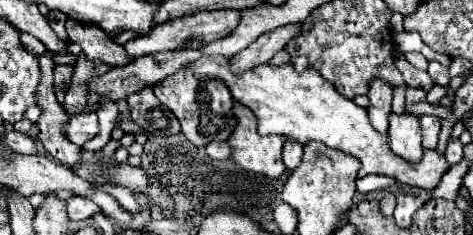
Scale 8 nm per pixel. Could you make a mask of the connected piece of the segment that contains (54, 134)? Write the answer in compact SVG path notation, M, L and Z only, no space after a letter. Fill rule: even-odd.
M51 54L39 56L41 62L41 86L37 92L37 102L43 110L39 122L37 122L37 136L43 142L45 150L59 160L61 164L75 166L81 158L81 148L69 142L69 138L63 132L63 126L69 122L69 116L65 114L63 106L57 102L55 92L53 92L53 66L55 62L51 60Z

